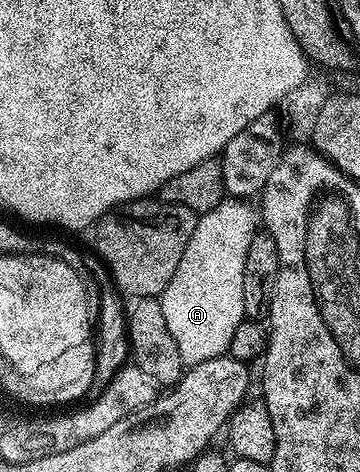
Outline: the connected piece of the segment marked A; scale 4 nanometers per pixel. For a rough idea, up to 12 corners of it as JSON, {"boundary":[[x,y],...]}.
{"boundary":[[257,213],[198,216],[160,296],[184,366],[226,354],[244,322]]}

